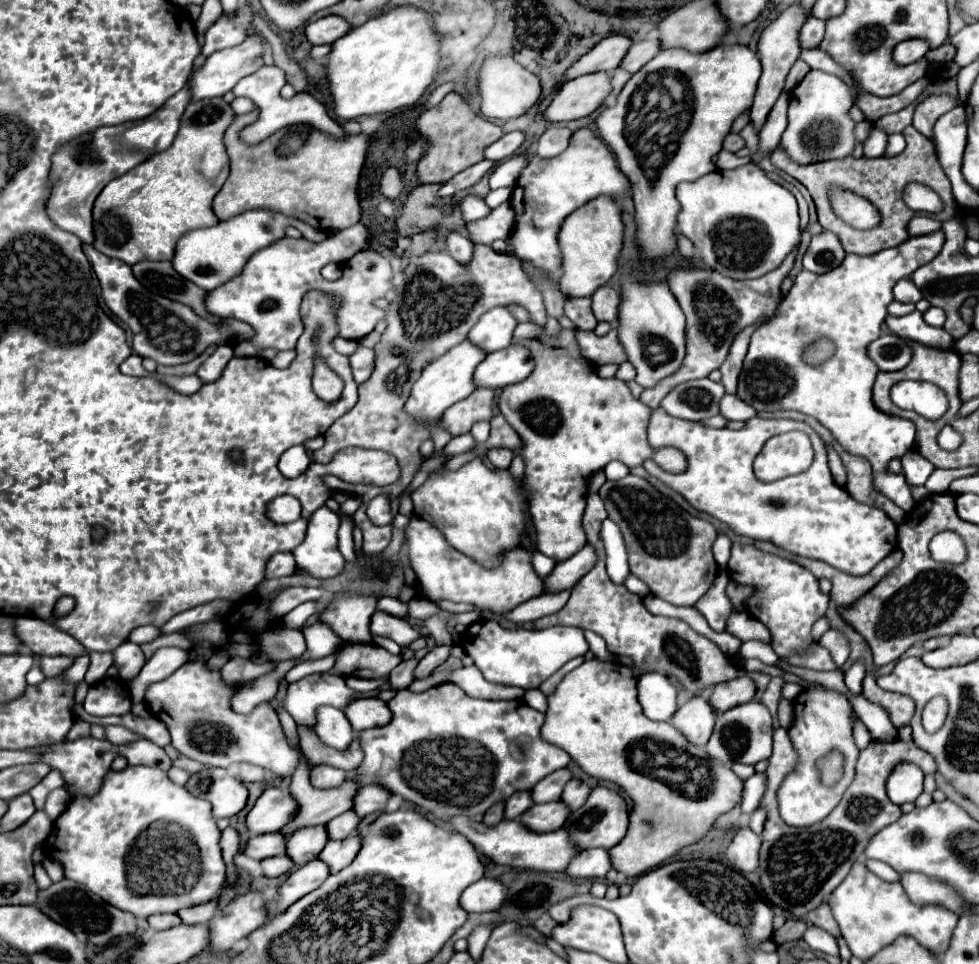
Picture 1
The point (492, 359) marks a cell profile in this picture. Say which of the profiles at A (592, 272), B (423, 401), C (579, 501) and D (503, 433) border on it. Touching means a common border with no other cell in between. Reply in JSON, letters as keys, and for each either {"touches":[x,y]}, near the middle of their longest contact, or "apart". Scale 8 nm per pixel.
{"A":"apart","B":{"touches":[475,370]},"C":{"touches":[530,373]},"D":"apart"}

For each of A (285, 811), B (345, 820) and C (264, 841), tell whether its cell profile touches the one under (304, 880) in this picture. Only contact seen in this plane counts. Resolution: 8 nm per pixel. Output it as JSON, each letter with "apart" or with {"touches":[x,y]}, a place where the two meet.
{"A":"apart","B":"apart","C":"apart"}

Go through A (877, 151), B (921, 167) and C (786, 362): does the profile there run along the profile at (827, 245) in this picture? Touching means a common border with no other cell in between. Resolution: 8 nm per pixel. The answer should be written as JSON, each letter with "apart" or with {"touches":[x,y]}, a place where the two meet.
{"A":"apart","B":{"touches":[838,238]},"C":{"touches":[826,271]}}

